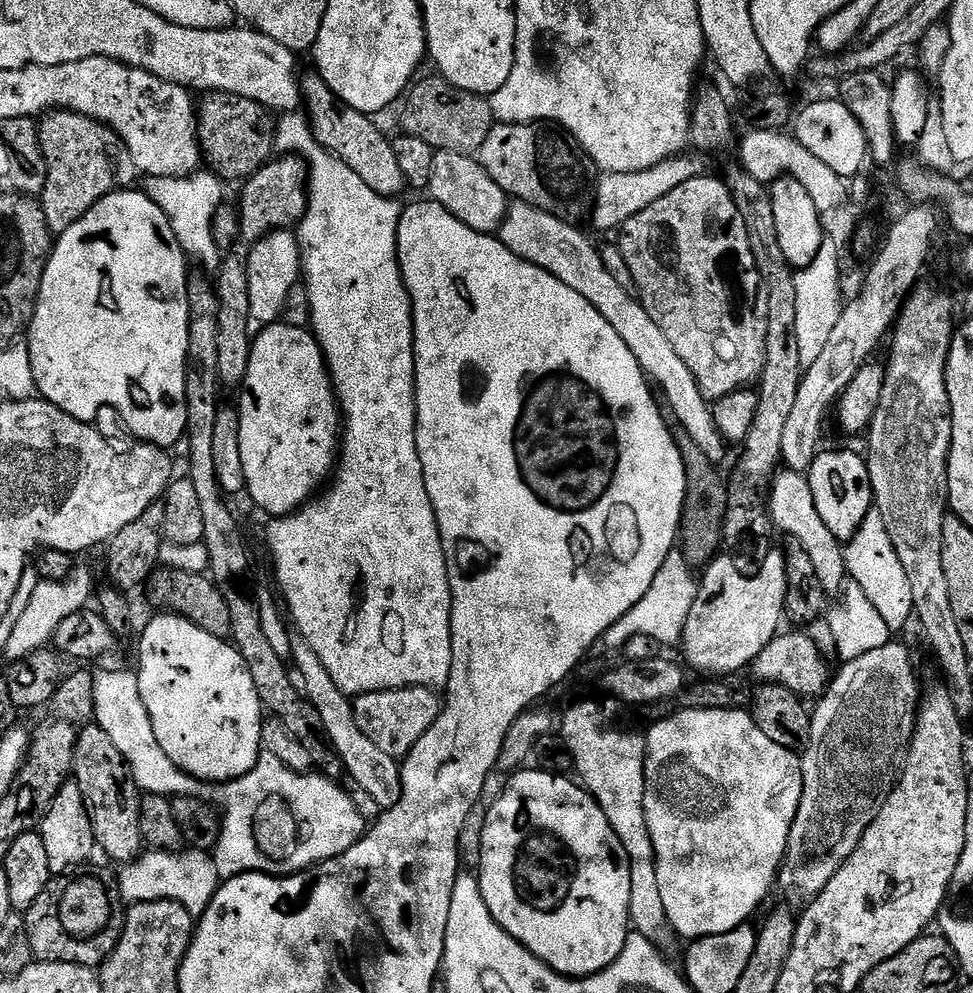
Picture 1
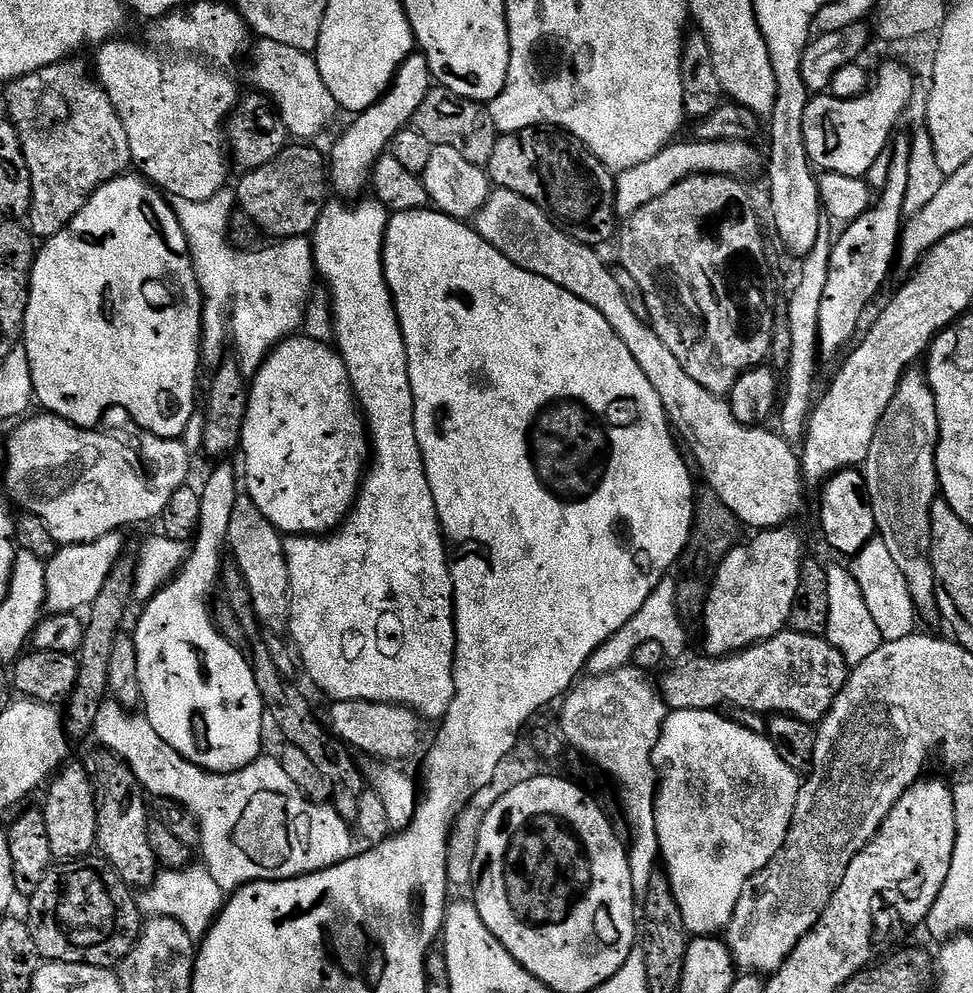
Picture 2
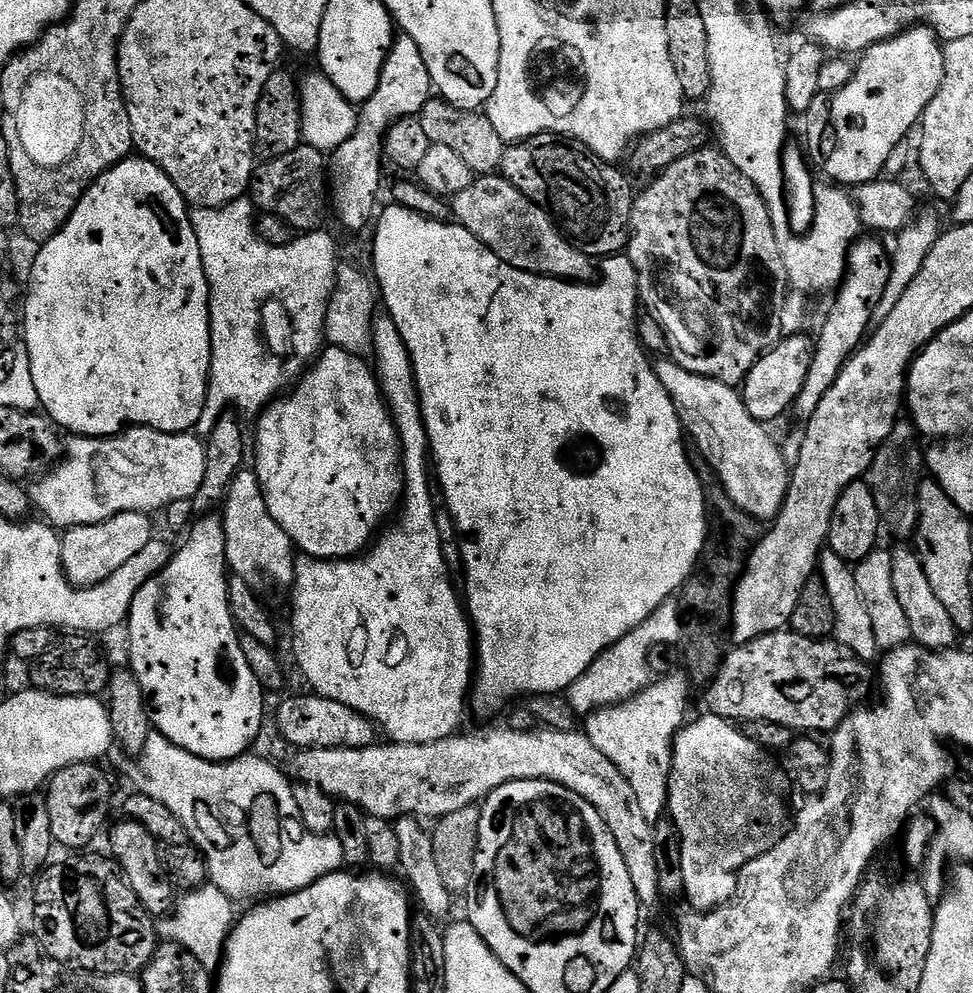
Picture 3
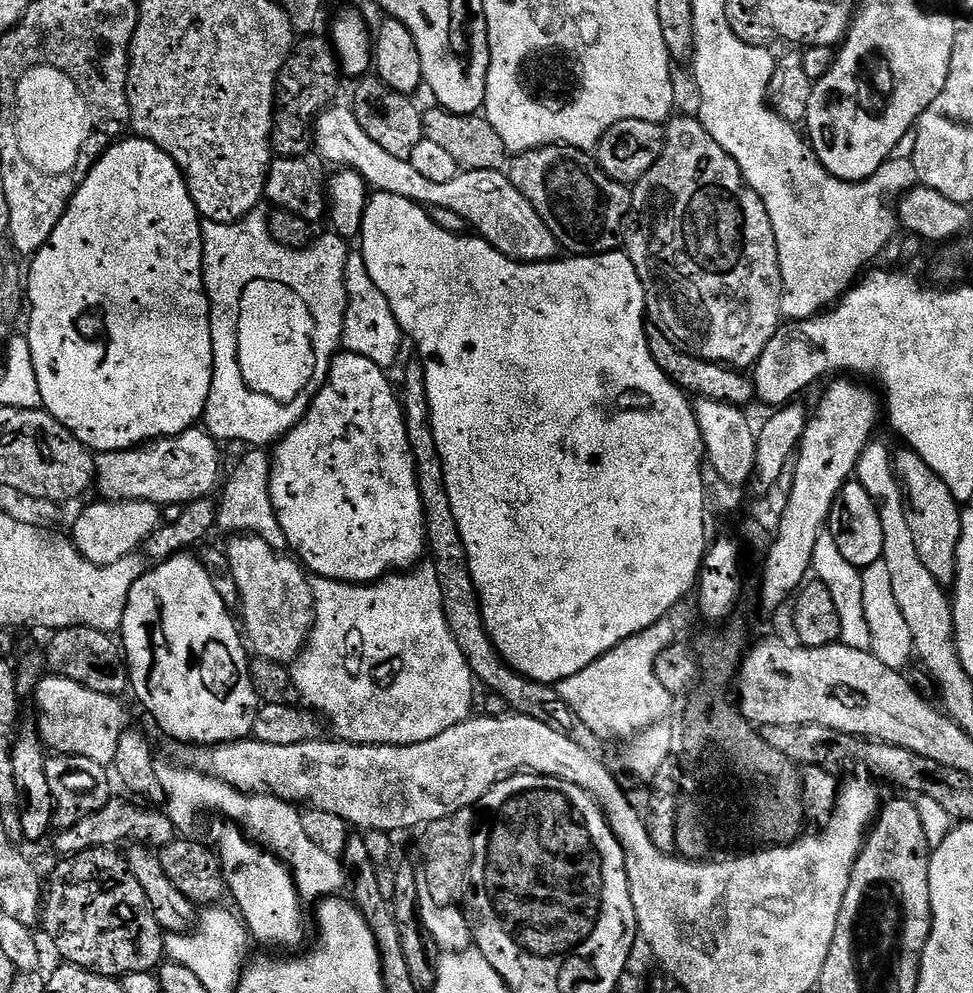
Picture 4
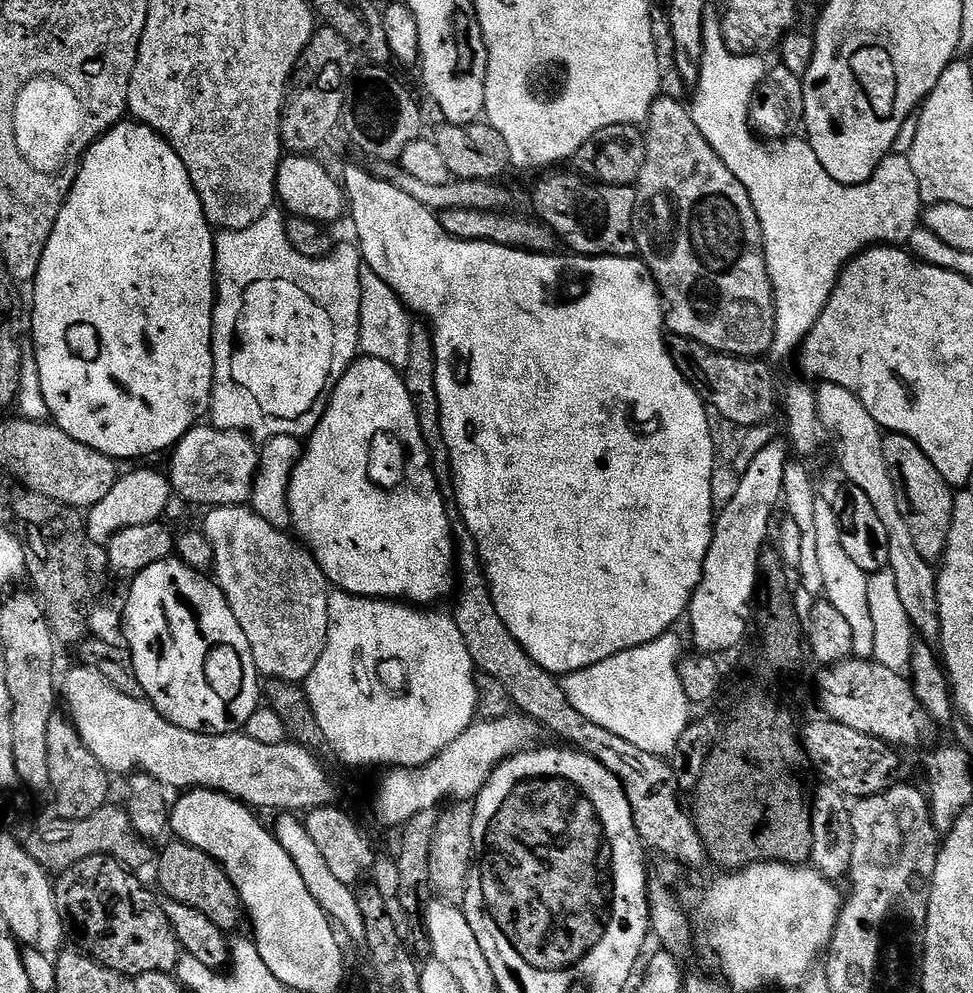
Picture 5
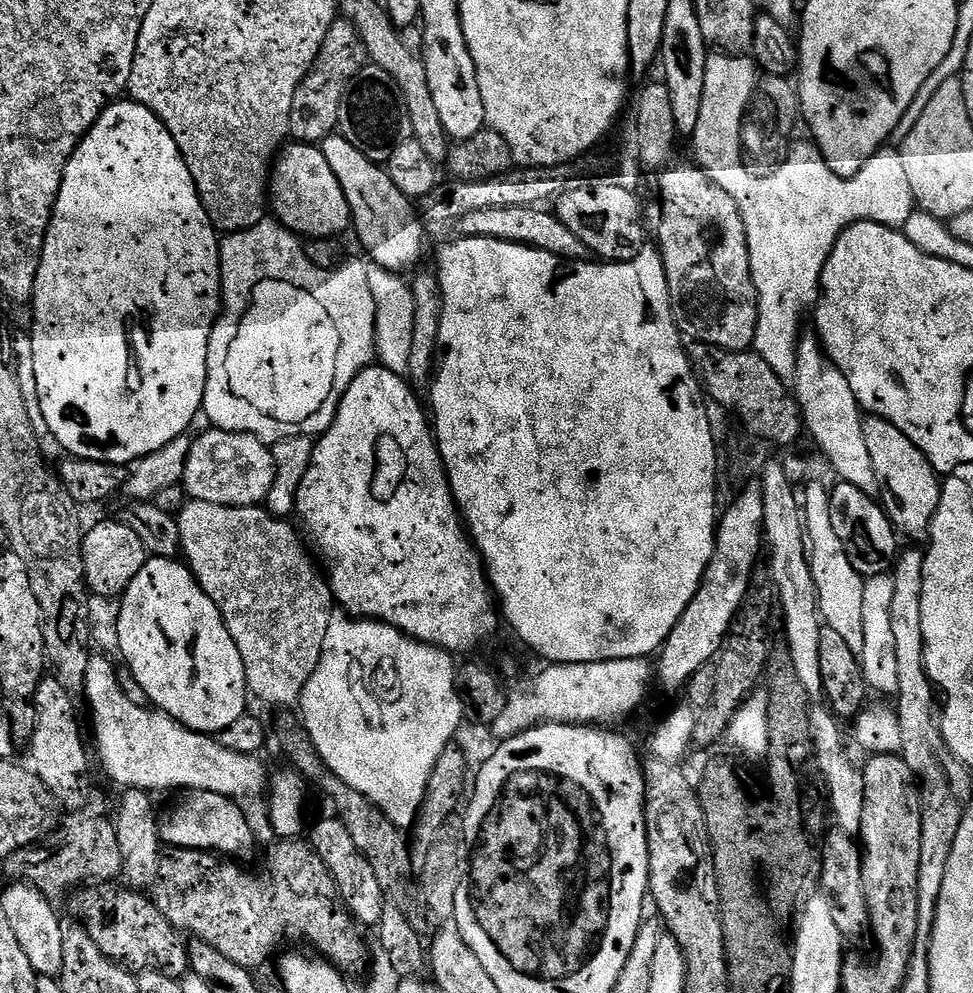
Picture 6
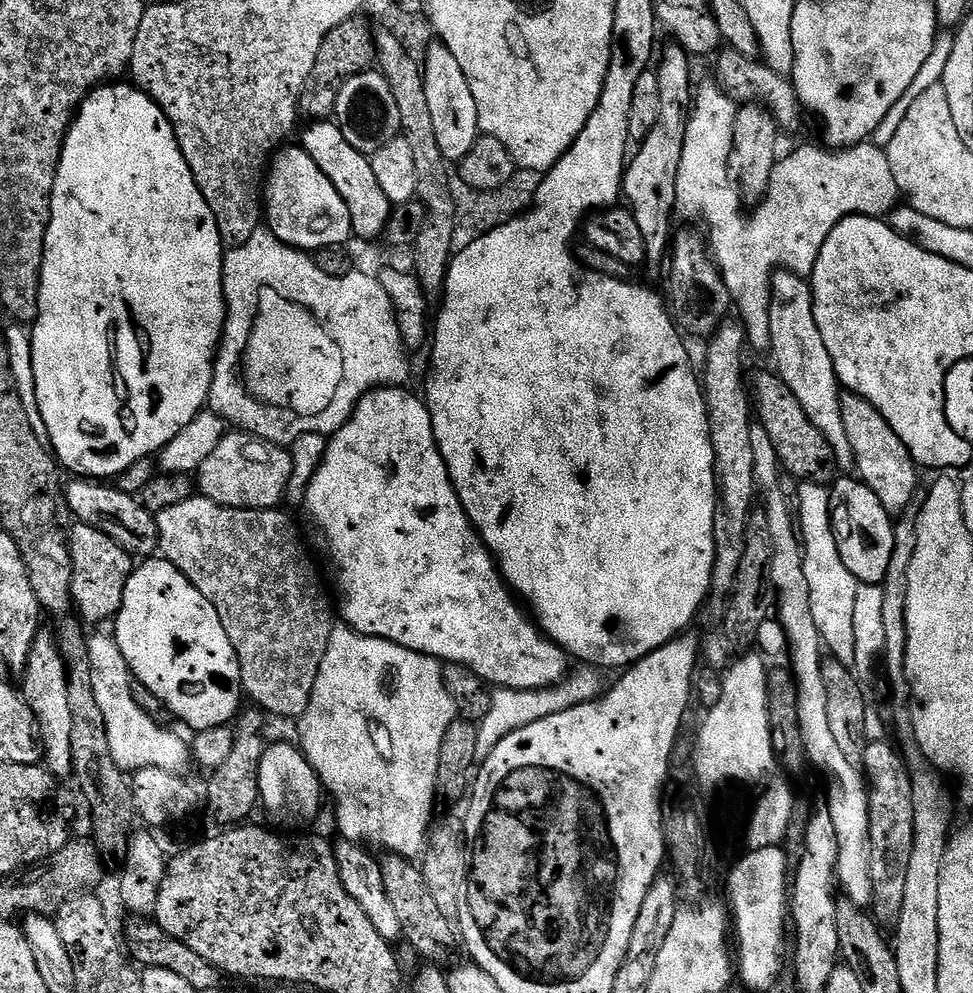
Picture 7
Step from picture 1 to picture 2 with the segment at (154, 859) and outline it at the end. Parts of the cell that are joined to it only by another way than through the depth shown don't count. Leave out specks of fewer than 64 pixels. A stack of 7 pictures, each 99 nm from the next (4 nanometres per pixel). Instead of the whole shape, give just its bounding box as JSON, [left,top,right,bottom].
[138,866,226,942]

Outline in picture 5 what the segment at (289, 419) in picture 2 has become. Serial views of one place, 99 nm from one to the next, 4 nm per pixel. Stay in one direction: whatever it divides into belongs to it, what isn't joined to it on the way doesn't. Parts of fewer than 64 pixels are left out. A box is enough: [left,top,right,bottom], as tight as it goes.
[288,355,454,606]

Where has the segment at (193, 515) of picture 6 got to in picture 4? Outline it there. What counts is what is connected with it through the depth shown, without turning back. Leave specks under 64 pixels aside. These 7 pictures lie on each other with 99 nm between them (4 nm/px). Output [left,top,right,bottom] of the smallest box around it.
[226,534,316,665]

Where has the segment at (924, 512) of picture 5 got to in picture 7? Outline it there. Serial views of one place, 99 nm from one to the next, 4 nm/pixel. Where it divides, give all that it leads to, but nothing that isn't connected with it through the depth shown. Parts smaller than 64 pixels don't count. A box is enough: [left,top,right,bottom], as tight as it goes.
[841,391,921,518]

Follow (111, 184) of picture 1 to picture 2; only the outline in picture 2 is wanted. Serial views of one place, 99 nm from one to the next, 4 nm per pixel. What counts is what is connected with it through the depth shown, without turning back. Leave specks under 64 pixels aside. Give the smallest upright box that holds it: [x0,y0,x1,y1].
[6,58,133,241]

